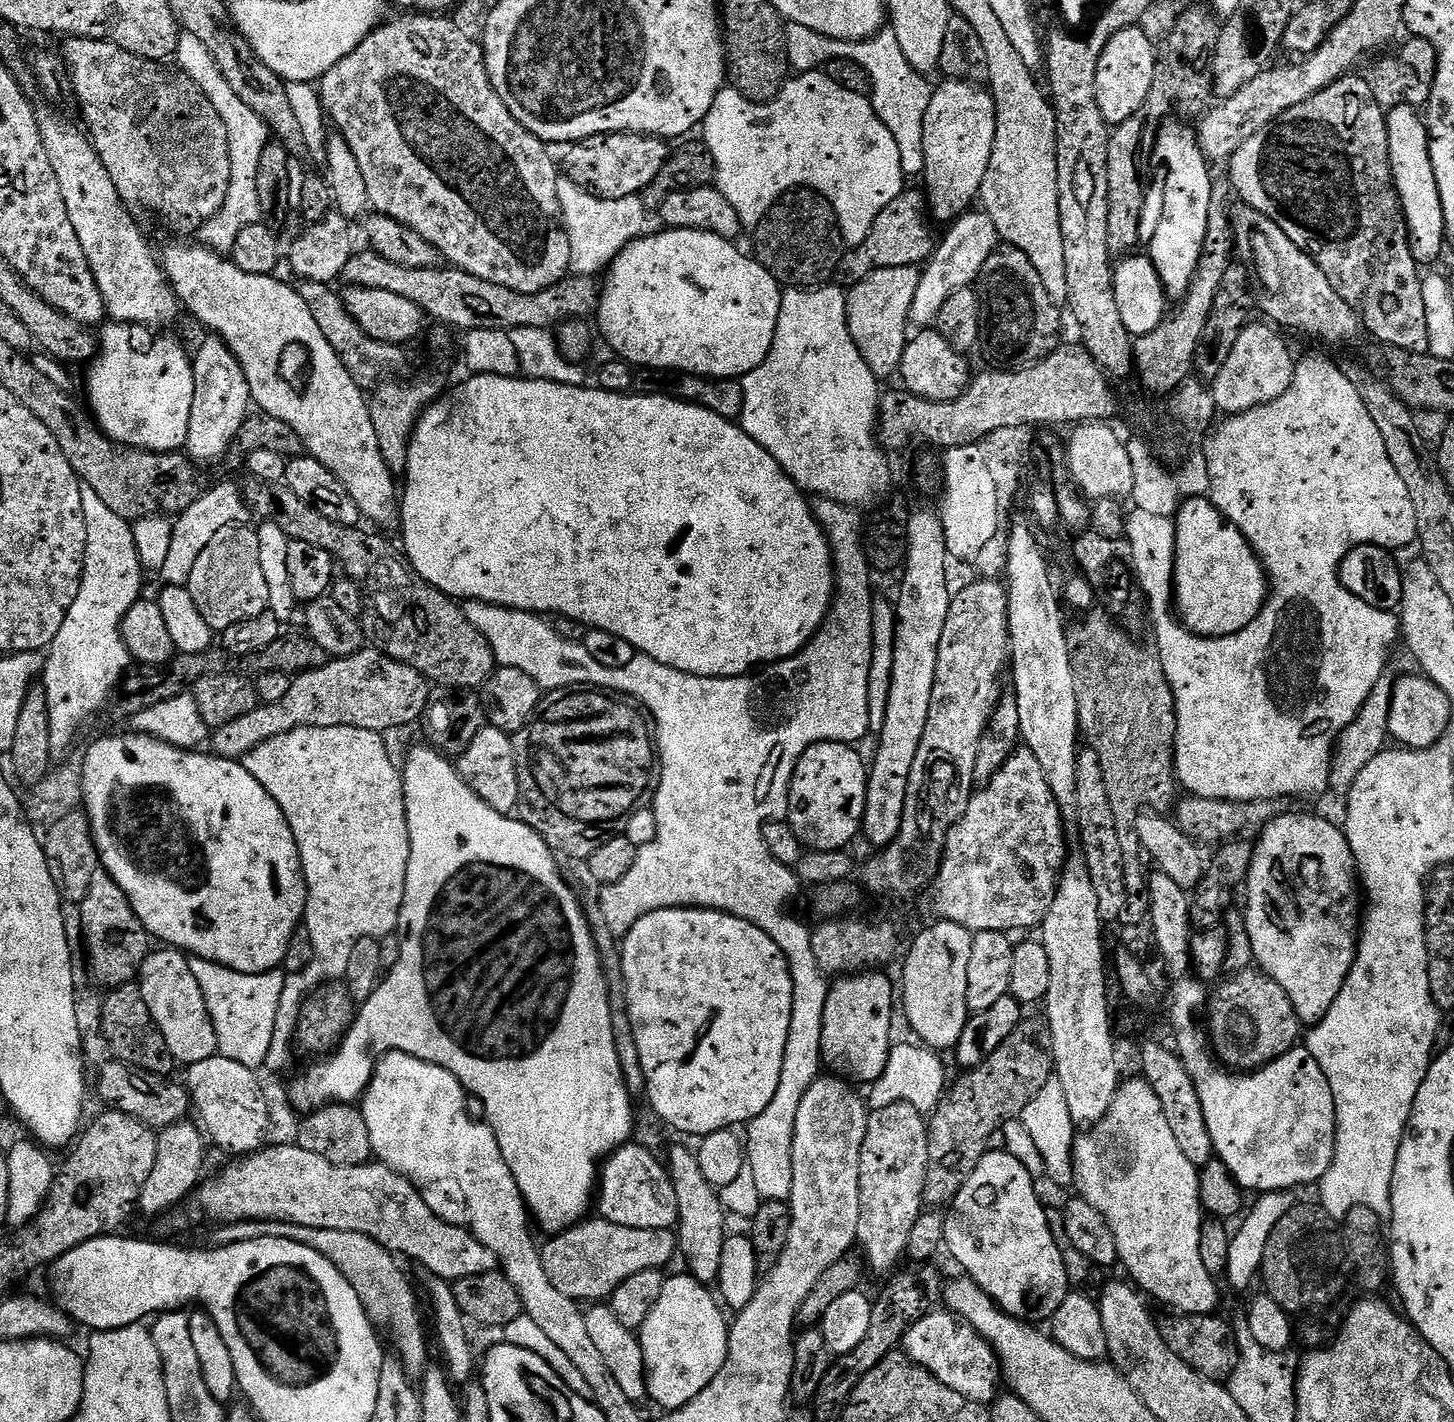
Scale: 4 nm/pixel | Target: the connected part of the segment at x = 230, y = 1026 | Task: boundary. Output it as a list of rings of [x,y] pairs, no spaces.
[[[200,956],[191,957],[188,965],[202,986],[202,994],[208,999],[217,1053],[247,1068],[263,1069],[266,1054],[270,1054],[270,1042],[274,1038],[274,1022],[278,1019],[278,1002],[282,1002],[285,973],[273,970],[255,976],[221,968]]]

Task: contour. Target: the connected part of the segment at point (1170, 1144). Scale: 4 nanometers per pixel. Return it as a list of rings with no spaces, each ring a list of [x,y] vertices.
[[[1143,1078],[1125,1079],[1116,1090],[1110,1110],[1097,1124],[1081,1131],[1072,1148],[1075,1191],[1102,1216],[1117,1243],[1119,1263],[1133,1276],[1135,1287],[1141,1293],[1153,1296],[1164,1304],[1176,1308],[1177,1313],[1207,1316],[1215,1313],[1220,1292],[1216,1289],[1217,1277],[1206,1270],[1199,1250],[1202,1223],[1200,1206],[1200,1168],[1186,1154],[1182,1154],[1178,1141],[1162,1114],[1158,1094]]]

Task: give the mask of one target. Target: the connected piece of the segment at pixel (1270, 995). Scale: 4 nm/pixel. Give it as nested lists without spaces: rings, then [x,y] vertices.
[[[1247,970],[1236,975],[1229,975],[1220,986],[1216,993],[1214,991],[1211,993],[1206,1005],[1206,1032],[1210,1037],[1211,1051],[1221,1065],[1232,1070],[1239,1070],[1241,1073],[1259,1070],[1297,1047],[1299,1040],[1296,1039],[1299,1036],[1301,1039],[1302,1036],[1302,1021],[1298,1018],[1286,990],[1282,990],[1282,986],[1274,982],[1274,978],[1264,975],[1259,970]]]

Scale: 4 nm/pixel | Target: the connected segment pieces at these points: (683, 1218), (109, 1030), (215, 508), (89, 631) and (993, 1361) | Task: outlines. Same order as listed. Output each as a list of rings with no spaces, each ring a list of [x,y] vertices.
[[[676,1144],[666,1156],[666,1167],[674,1182],[674,1192],[678,1194],[678,1252],[688,1259],[687,1271],[698,1282],[712,1286],[720,1279],[724,1248],[724,1219],[726,1213],[720,1201],[719,1191],[706,1182],[702,1166],[698,1166],[695,1151],[684,1144]]]
[[[135,983],[123,984],[107,994],[104,1009],[100,1012],[100,1028],[104,1031],[104,1040],[112,1051],[111,1055],[133,1070],[171,1077],[174,1061],[170,1046],[166,1046],[166,1038],[162,1038],[162,1030],[158,1030],[150,1014],[150,1006],[146,1006],[146,998],[142,998],[139,987]]]
[[[222,482],[209,491],[203,491],[198,499],[194,501],[184,512],[175,519],[172,526],[169,557],[165,565],[158,569],[161,583],[166,586],[178,585],[187,587],[190,573],[198,562],[198,557],[206,550],[218,531],[230,528],[234,525],[247,525],[252,515],[244,500],[241,487],[232,482]]]
[[[85,482],[79,484],[82,501],[82,514],[86,523],[86,555],[83,558],[83,576],[80,579],[78,596],[67,611],[62,627],[49,645],[42,673],[42,687],[47,696],[48,712],[52,714],[51,756],[54,760],[65,761],[72,748],[74,738],[92,716],[102,709],[112,694],[112,687],[123,681],[131,669],[132,659],[125,640],[121,636],[121,622],[130,606],[137,603],[142,592],[142,574],[144,567],[137,556],[136,543],[131,523],[119,518],[110,506]]]
[[[933,1310],[914,1322],[903,1338],[902,1352],[909,1360],[932,1372],[942,1386],[958,1390],[962,1398],[988,1406],[1001,1395],[1002,1373],[996,1351],[966,1321],[947,1310]]]

